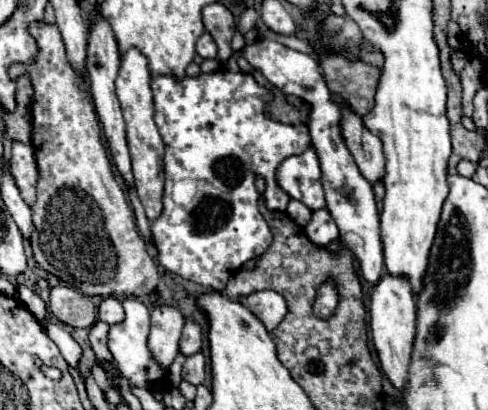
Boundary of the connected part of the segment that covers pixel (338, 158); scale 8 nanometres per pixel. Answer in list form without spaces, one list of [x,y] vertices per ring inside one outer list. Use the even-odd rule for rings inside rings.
[[[259,40],[253,46],[245,46],[239,56],[243,56],[255,70],[259,70],[275,88],[279,88],[283,94],[293,94],[311,106],[311,122],[309,122],[309,134],[311,142],[317,150],[319,162],[321,162],[321,184],[325,190],[327,210],[331,212],[333,220],[339,226],[341,242],[347,246],[359,260],[363,278],[369,284],[375,284],[375,278],[383,274],[385,262],[383,262],[383,246],[379,236],[379,212],[373,196],[373,184],[359,172],[351,152],[347,150],[339,120],[341,120],[341,108],[337,102],[331,100],[331,92],[325,84],[325,78],[319,70],[319,64],[313,56],[291,50],[275,40]]]

